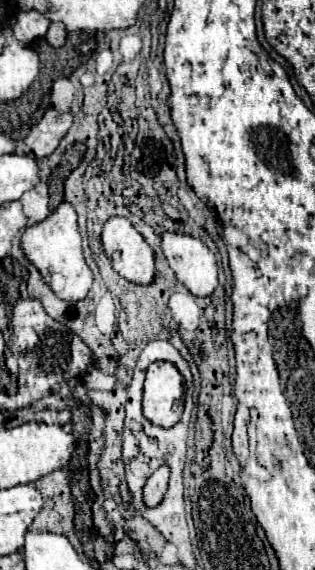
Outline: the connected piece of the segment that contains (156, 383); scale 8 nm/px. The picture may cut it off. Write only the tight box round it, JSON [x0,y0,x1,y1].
[144,362,184,426]

